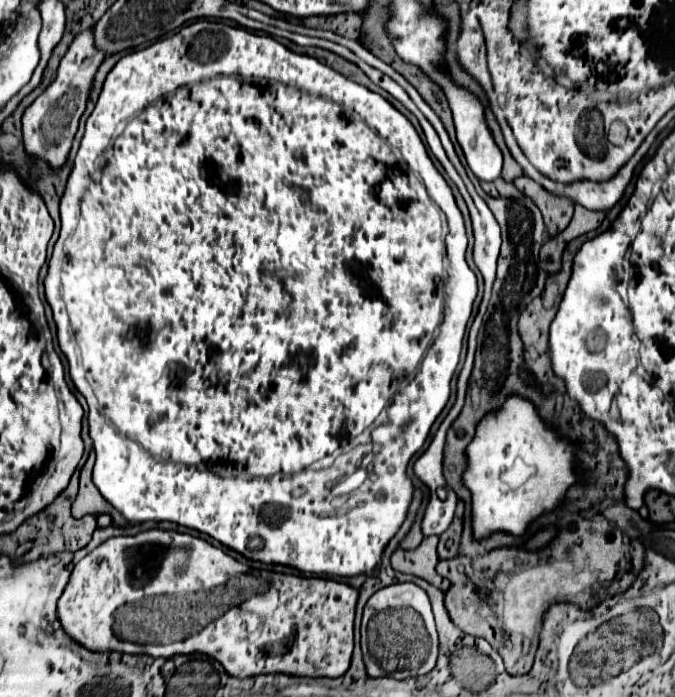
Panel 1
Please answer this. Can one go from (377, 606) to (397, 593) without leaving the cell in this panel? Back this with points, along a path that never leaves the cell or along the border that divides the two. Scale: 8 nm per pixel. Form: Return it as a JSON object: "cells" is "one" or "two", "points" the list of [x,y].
{"cells":"one","points":[[386,596]]}

